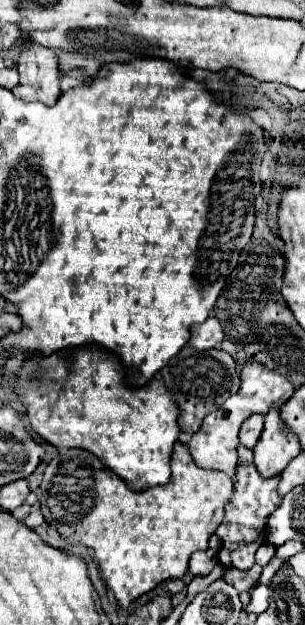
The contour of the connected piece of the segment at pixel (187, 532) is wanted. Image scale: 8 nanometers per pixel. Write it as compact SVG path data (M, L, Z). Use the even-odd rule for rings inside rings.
M182 441L174 445L170 467L172 479L168 485L144 491L130 489L124 479L108 471L94 453L84 449L58 449L58 455L44 471L40 485L44 519L72 527L72 539L94 551L108 589L114 591L114 599L124 609L158 583L184 577L190 555L208 547L210 535L222 521L224 505L232 497L234 481L226 473L200 469ZM80 503L94 503L94 507L80 515Z

